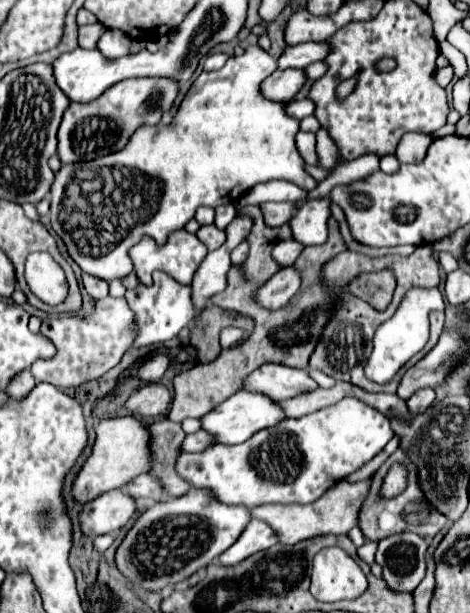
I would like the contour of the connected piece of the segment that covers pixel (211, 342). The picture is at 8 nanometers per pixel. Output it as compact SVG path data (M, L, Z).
M208 305L208 309L196 317L192 325L192 345L198 349L200 363L210 363L220 355L220 331L234 327L236 317L238 313L216 305Z

